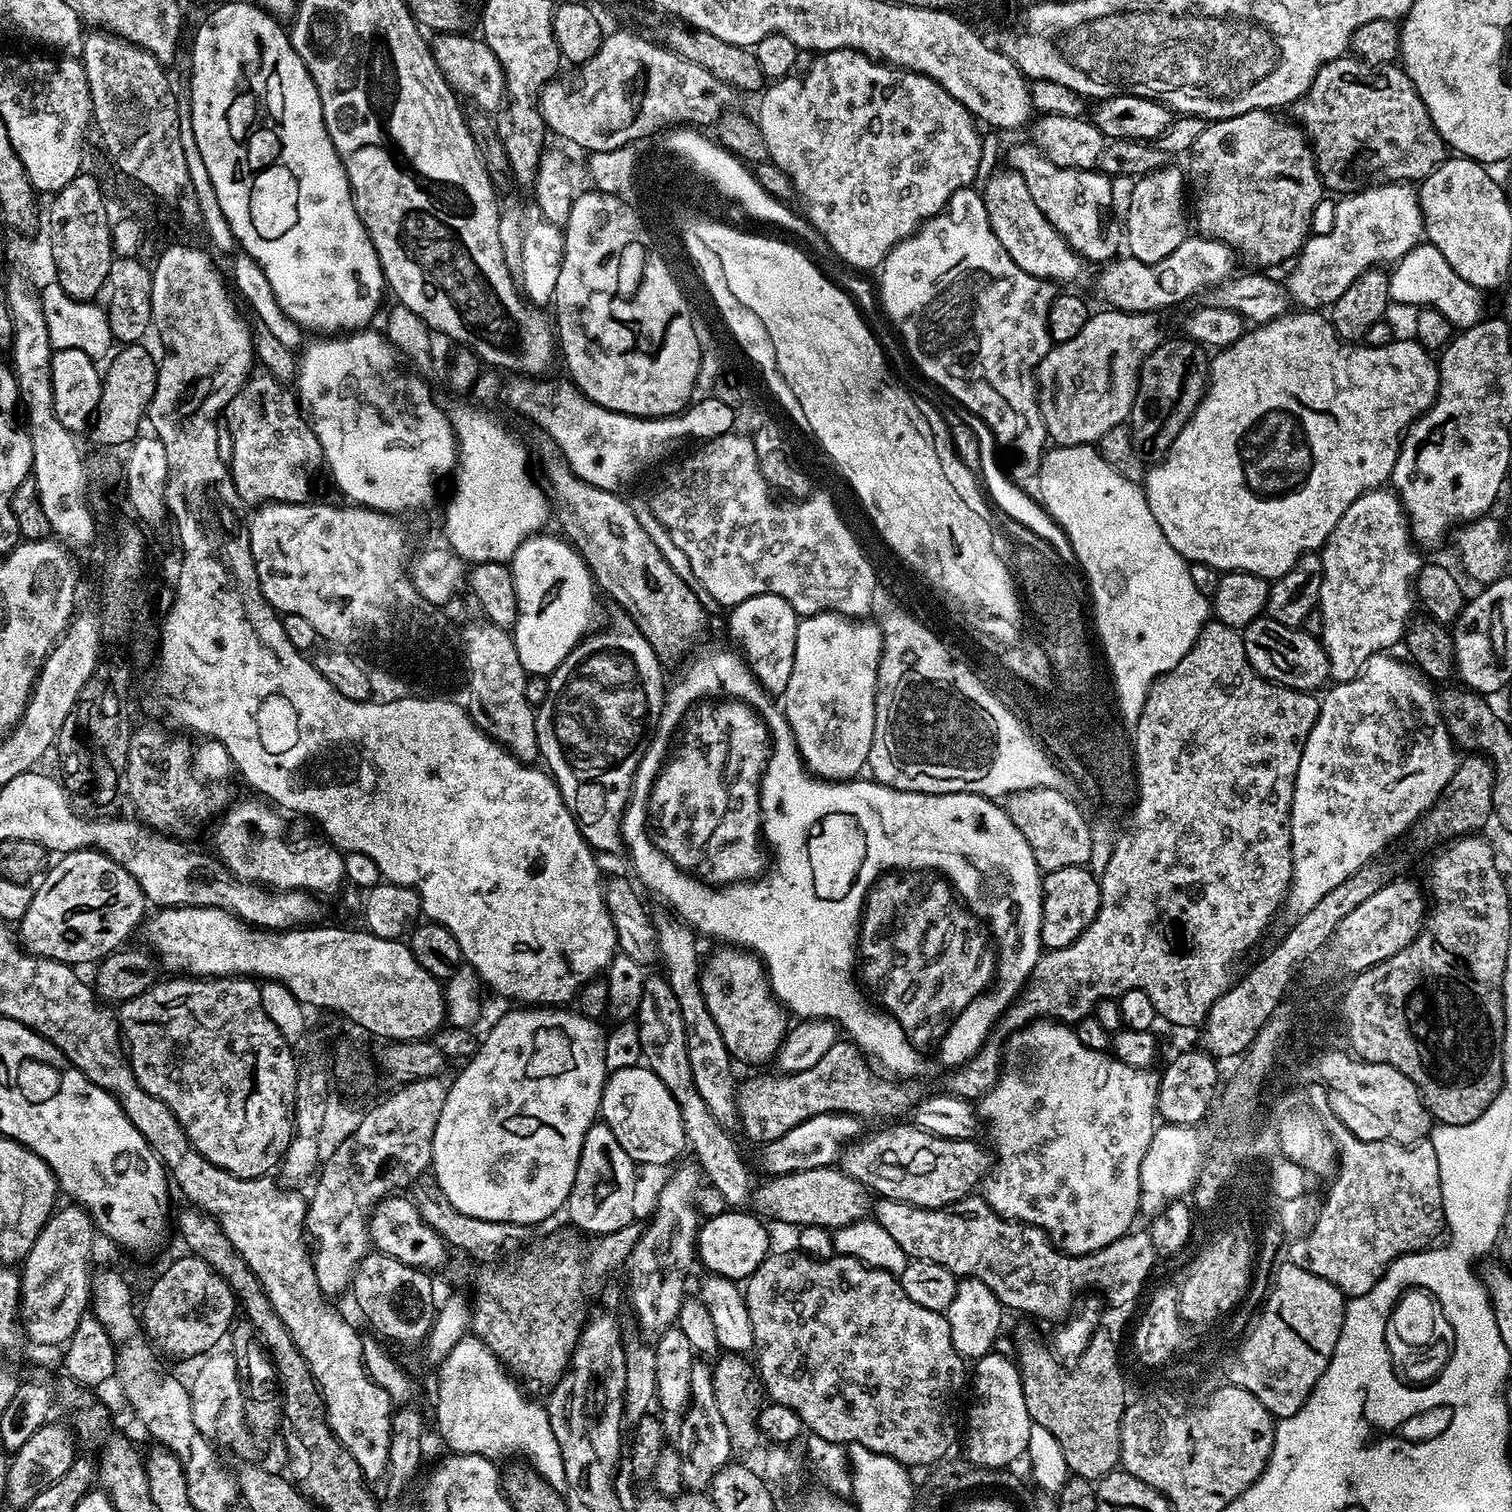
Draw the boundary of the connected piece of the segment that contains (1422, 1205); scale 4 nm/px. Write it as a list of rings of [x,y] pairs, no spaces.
[[[1337,1127],[1334,1132],[1334,1141],[1338,1149],[1338,1167],[1335,1169],[1336,1177],[1332,1180],[1332,1185],[1328,1188],[1328,1197],[1323,1197],[1322,1203],[1319,1205],[1316,1221],[1313,1230],[1303,1242],[1293,1243],[1290,1250],[1291,1263],[1302,1264],[1308,1267],[1314,1274],[1318,1274],[1318,1278],[1326,1278],[1326,1282],[1330,1282],[1334,1286],[1338,1286],[1338,1290],[1343,1292],[1345,1297],[1351,1298],[1366,1294],[1366,1290],[1370,1290],[1375,1284],[1384,1277],[1384,1271],[1388,1269],[1399,1256],[1405,1256],[1408,1252],[1419,1252],[1427,1249],[1433,1243],[1432,1240],[1439,1232],[1442,1232],[1444,1224],[1444,1211],[1440,1203],[1442,1202],[1442,1186],[1440,1185],[1440,1175],[1438,1174],[1438,1154],[1434,1154],[1434,1146],[1431,1139],[1425,1138],[1417,1144],[1396,1144],[1394,1141],[1360,1141],[1350,1132],[1349,1129]]]

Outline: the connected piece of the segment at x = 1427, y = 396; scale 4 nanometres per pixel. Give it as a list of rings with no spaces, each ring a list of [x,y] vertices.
[[[1289,310],[1270,322],[1249,327],[1244,336],[1238,338],[1238,342],[1229,348],[1219,349],[1211,357],[1204,397],[1198,402],[1186,426],[1182,426],[1178,438],[1174,438],[1167,456],[1159,464],[1147,469],[1142,487],[1150,506],[1150,514],[1154,514],[1154,522],[1162,526],[1166,542],[1170,542],[1170,546],[1174,546],[1174,550],[1178,550],[1178,554],[1182,554],[1185,560],[1193,564],[1205,564],[1221,573],[1249,572],[1269,582],[1277,580],[1286,574],[1286,570],[1290,570],[1290,566],[1294,566],[1294,562],[1298,562],[1300,556],[1323,548],[1334,526],[1338,526],[1338,518],[1346,514],[1350,502],[1354,502],[1370,488],[1389,483],[1404,433],[1435,402],[1439,385],[1440,370],[1433,353],[1412,338],[1396,338],[1392,343],[1377,348],[1369,348],[1363,342],[1343,344],[1331,319],[1316,310]]]

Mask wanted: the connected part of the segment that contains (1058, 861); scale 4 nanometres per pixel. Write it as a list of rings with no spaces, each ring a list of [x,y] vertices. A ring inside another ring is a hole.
[[[1031,788],[1014,792],[1006,800],[1010,822],[1022,830],[1022,838],[1030,842],[1041,873],[1062,870],[1070,866],[1084,866],[1092,859],[1092,828],[1080,808],[1058,788]]]

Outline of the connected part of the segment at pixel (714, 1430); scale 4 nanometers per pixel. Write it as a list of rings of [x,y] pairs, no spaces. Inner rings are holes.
[[[702,1360],[694,1362],[690,1373],[690,1392],[690,1405],[676,1432],[678,1435],[676,1447],[680,1457],[683,1458],[682,1476],[685,1487],[689,1491],[704,1492],[709,1489],[718,1471],[731,1461],[734,1449],[730,1442],[730,1432],[726,1427],[726,1422],[719,1413],[714,1395],[712,1368],[709,1363]]]

